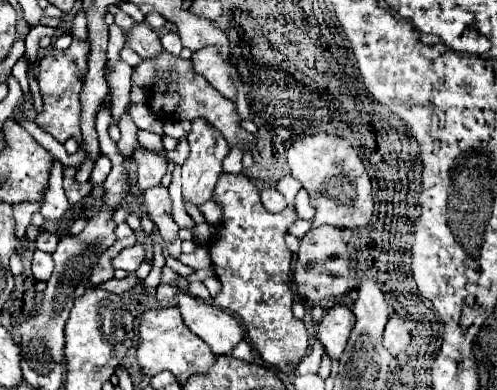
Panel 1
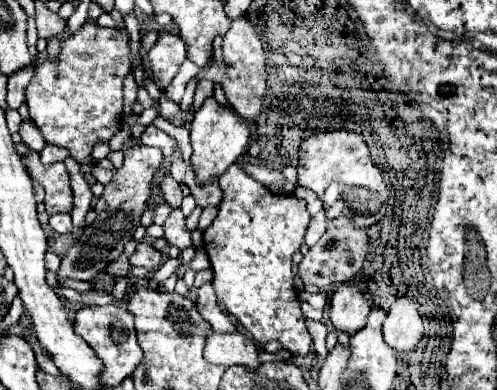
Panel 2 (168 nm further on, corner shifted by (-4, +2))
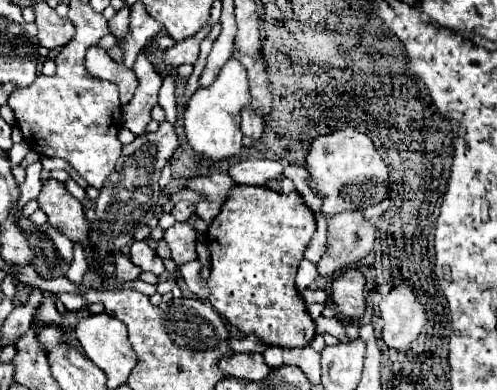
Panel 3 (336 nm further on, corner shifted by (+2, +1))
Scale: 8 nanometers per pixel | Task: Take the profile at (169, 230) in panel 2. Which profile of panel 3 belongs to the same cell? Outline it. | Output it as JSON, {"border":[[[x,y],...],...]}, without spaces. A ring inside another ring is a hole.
{"border":[[[174,223],[170,229],[166,229],[164,241],[172,251],[176,265],[196,259],[196,233],[190,223]]]}

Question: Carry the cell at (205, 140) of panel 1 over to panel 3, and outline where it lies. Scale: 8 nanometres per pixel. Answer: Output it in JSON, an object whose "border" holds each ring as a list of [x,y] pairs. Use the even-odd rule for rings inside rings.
{"border":[[[230,59],[222,67],[222,73],[216,77],[216,81],[206,89],[198,89],[188,101],[188,107],[184,111],[184,131],[188,145],[196,153],[212,161],[240,155],[244,137],[240,131],[240,111],[242,107],[248,105],[248,101],[250,93],[248,93],[246,69],[238,59]]]}

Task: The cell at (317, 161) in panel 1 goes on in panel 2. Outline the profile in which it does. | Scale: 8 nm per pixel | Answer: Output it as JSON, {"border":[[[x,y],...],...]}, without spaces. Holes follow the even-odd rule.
{"border":[[[336,130],[306,138],[300,146],[298,184],[318,194],[318,198],[324,202],[324,210],[330,220],[346,216],[362,228],[376,224],[386,214],[386,180],[382,178],[380,168],[372,160],[364,138],[356,132]]]}

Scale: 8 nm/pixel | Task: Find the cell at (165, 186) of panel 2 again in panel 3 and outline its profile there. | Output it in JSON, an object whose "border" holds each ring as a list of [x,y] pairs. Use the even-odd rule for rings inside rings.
{"border":[[[176,203],[172,209],[172,215],[176,217],[176,221],[188,221],[188,217],[194,213],[194,205],[192,203]]]}

